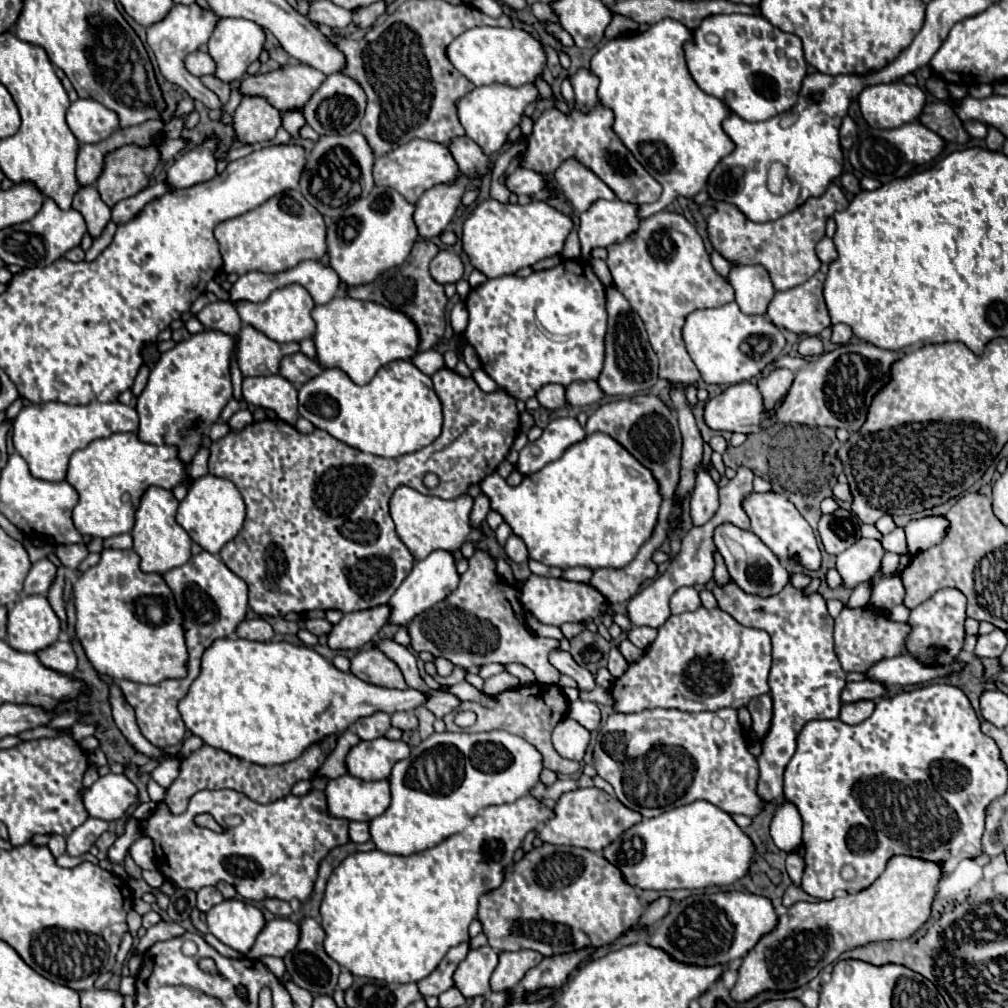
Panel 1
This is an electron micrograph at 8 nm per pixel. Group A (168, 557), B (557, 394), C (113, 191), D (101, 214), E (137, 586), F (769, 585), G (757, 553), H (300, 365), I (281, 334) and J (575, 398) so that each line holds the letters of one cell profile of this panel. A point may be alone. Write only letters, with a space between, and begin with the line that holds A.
A
B
C
D
E
F G
H
I
J

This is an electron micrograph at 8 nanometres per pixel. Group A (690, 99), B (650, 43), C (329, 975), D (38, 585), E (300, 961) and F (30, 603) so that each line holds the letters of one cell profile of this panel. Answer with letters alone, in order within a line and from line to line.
A B
C E
D
F

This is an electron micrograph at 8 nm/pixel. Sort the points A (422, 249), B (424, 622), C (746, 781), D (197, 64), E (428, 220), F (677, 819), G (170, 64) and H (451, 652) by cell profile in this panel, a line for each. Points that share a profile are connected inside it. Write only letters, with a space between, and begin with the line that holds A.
A
B H
C
D
E
F
G

